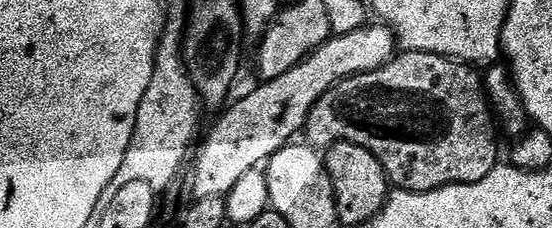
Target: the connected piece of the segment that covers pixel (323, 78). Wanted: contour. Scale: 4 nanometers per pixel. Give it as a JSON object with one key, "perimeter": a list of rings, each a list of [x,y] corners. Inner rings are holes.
{"perimeter":[[[374,22],[360,30],[352,30],[352,34],[331,35],[311,56],[288,70],[288,74],[280,74],[280,78],[259,83],[259,88],[252,89],[243,100],[235,99],[221,113],[223,116],[215,122],[206,141],[197,145],[193,157],[194,173],[190,176],[193,199],[229,196],[237,180],[248,174],[248,170],[265,165],[270,157],[297,137],[294,136],[297,132],[299,135],[305,129],[312,106],[316,106],[316,102],[320,102],[322,95],[332,90],[332,86],[349,76],[376,70],[393,60],[395,55],[393,32],[385,24]]]}

